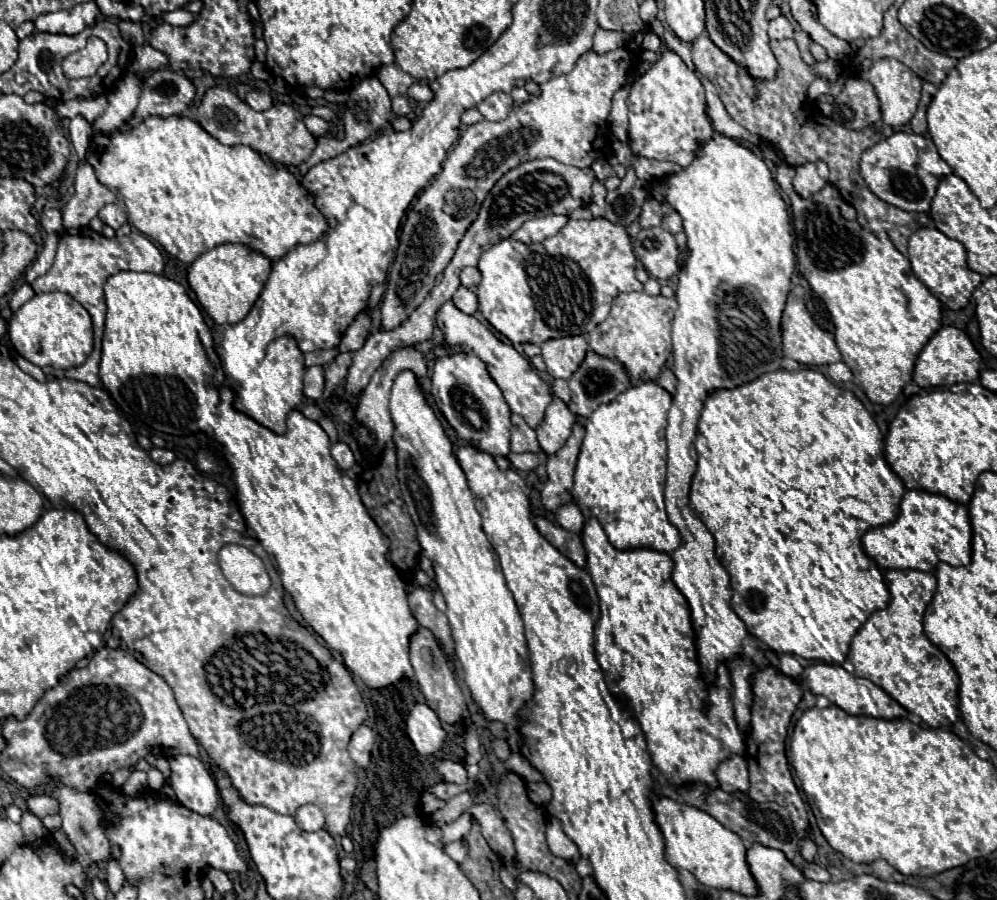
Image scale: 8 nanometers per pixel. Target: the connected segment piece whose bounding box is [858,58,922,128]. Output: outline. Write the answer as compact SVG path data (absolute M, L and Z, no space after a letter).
M882 58L882 60L876 60L868 72L862 72L858 68L858 76L862 76L864 80L868 80L874 86L878 100L880 100L882 120L886 124L890 124L892 128L898 128L898 126L906 126L910 122L910 118L916 114L916 108L920 102L922 80L908 66L904 66L892 58Z

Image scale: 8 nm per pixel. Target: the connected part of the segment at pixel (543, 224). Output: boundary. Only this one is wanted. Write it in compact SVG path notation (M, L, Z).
M544 216L528 220L512 234L512 240L518 240L522 244L536 244L554 236L566 222L568 222L566 216Z

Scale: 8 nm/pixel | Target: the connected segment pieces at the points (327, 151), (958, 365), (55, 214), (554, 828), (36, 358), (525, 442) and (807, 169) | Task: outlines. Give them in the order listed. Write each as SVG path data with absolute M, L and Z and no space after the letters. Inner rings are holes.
M374 76L368 78L368 80L362 80L362 82L350 92L350 100L348 100L346 112L344 112L344 116L342 116L342 122L344 122L344 138L342 138L342 140L334 140L334 138L330 138L330 136L322 136L322 138L318 138L316 152L320 154L322 160L328 160L328 158L332 158L332 156L338 156L340 152L346 152L348 148L362 144L366 138L370 138L370 134L374 134L374 132L378 132L380 128L384 128L392 116L391 97L388 96L386 88L380 84L380 80L374 78Z
M942 326L924 346L916 360L914 368L914 382L922 388L928 386L948 386L948 384L974 384L980 378L980 354L972 346L966 332L954 326Z
M46 208L46 210L42 210L42 214L40 214L40 224L42 224L42 228L44 228L48 234L62 230L62 214L60 214L60 210L56 210L56 208Z
M552 818L548 822L546 840L548 840L548 846L550 846L550 850L552 850L554 856L560 856L560 858L570 860L570 862L578 862L580 852L578 852L576 844L572 844L572 840L568 840L568 836L564 834L562 824L560 824L558 818Z
M62 292L36 294L16 310L8 324L8 338L16 352L32 364L44 368L74 368L86 362L92 352L92 320L90 314L72 296Z
M512 414L512 452L540 452L536 432L518 414Z
M810 162L796 168L794 190L800 198L808 198L828 184L828 166L824 162Z

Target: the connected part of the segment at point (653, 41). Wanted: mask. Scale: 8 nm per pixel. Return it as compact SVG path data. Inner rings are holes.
M648 30L646 34L644 34L644 40L642 40L642 44L640 44L640 50L652 50L652 52L660 52L660 48L662 48L662 42L660 42L660 36L658 34L654 34L652 30Z

